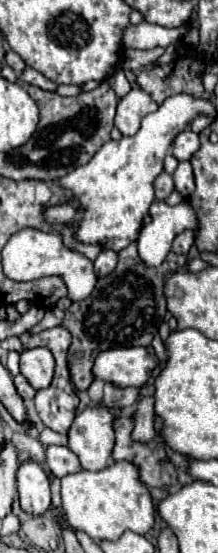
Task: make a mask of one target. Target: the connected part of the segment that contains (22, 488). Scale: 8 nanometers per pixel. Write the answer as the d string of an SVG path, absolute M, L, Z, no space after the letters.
M26 460L18 468L18 494L22 510L30 514L44 514L50 510L50 480L46 470L34 462Z

